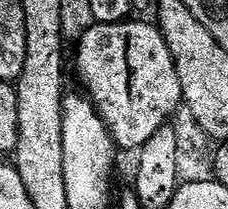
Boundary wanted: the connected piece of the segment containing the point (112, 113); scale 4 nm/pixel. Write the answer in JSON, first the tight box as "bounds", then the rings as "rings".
{"bounds":[78,22,183,151],"rings":[[[134,22],[94,23],[78,43],[78,75],[86,86],[85,94],[90,103],[94,102],[93,110],[102,116],[115,144],[122,151],[141,149],[158,129],[171,122],[170,114],[183,106],[180,77],[176,77],[176,65],[162,32],[153,22]]]}

